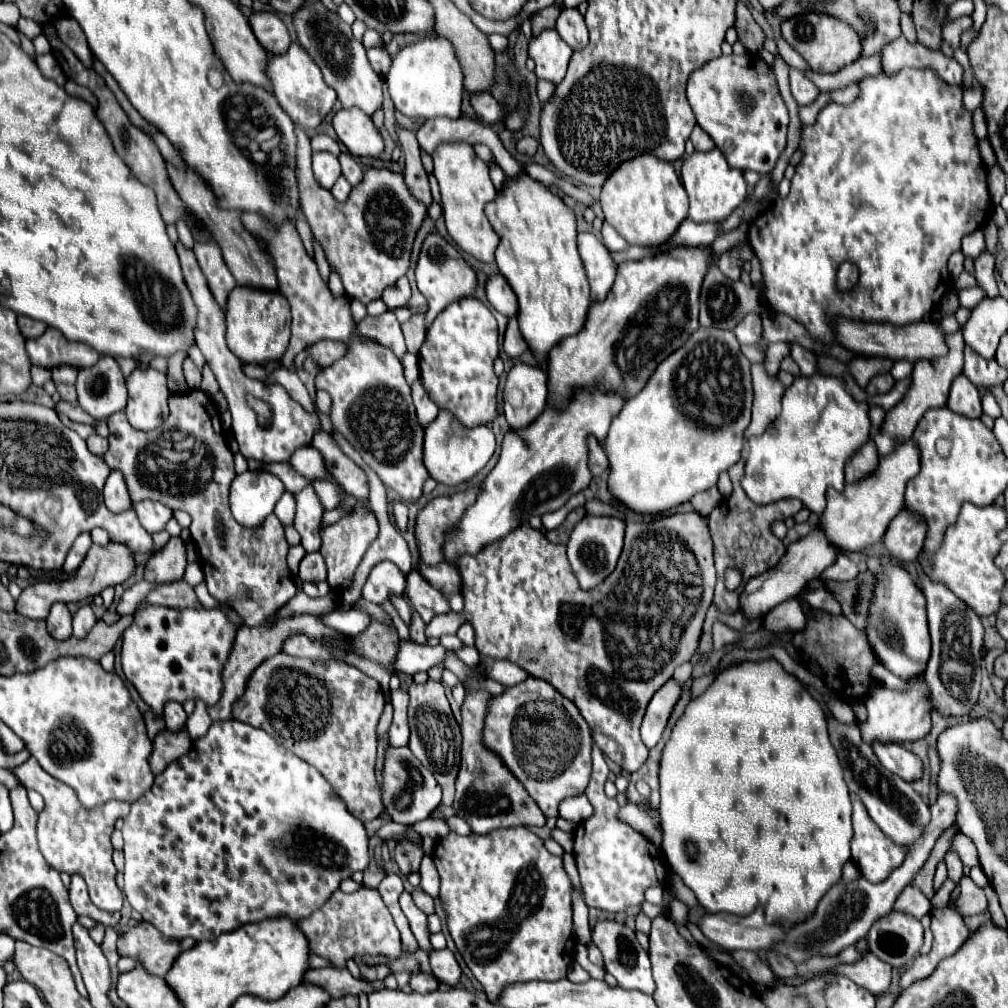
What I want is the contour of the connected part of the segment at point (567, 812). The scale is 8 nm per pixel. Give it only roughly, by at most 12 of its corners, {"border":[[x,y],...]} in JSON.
{"border":[[586,795],[568,797],[558,813],[564,819],[580,823],[592,815]]}

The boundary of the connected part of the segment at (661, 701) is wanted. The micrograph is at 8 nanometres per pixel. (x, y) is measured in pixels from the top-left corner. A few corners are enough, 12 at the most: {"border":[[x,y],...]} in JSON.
{"border":[[676,681],[650,699],[640,735],[654,747],[680,695]]}

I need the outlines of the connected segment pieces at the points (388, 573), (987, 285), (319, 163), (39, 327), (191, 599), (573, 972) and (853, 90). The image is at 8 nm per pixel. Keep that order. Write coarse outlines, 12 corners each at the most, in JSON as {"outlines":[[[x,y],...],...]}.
{"outlines":[[[392,561],[372,569],[362,597],[372,603],[402,595],[406,573]],[[984,251],[974,261],[974,277],[988,297],[998,295],[994,255]],[[314,153],[316,181],[330,189],[340,173],[338,157]],[[18,317],[18,327],[26,339],[40,337],[44,323]],[[186,581],[164,583],[146,603],[200,609]],[[578,963],[570,967],[568,979],[574,983],[584,983],[590,979],[586,969]],[[856,83],[830,91],[834,103],[852,103],[858,97]]]}

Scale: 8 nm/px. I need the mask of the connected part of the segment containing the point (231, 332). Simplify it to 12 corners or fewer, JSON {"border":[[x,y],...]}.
{"border":[[234,287],[226,341],[244,363],[282,359],[288,299]]}

